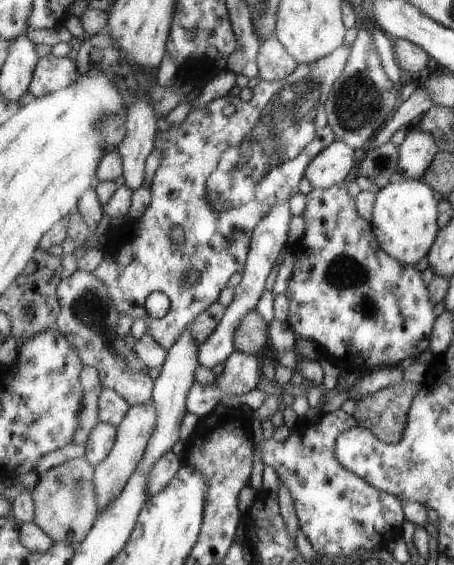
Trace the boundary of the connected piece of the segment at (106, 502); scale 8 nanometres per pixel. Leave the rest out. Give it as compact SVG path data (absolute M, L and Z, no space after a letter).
M148 399L146 404L130 405L122 422L117 426L115 446L98 466L95 466L95 495L98 501L98 511L104 512L112 503L119 499L127 487L129 478L135 474L136 467L146 454L147 444L151 440L157 423L156 404Z

